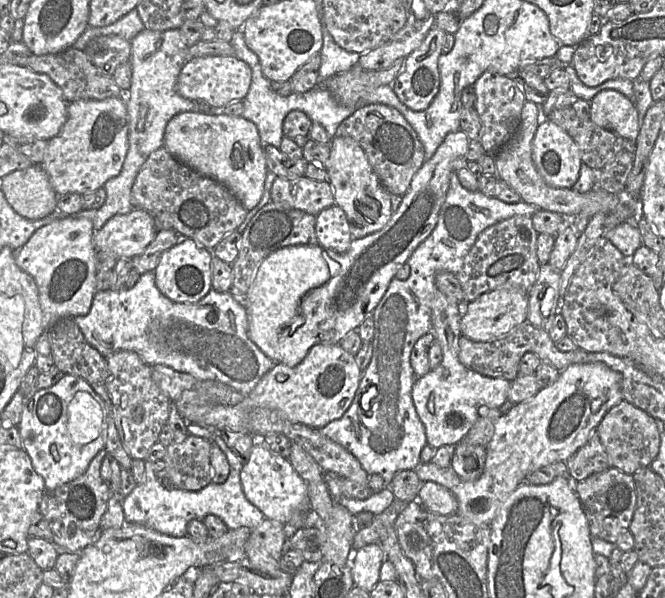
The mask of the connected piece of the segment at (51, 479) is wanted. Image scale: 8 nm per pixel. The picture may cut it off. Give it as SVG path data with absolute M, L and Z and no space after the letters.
M71 375L63 376L55 385L40 390L25 402L18 425L23 450L29 455L34 470L43 477L46 492L54 491L86 472L93 458L105 448L107 428L107 410L104 401L86 380Z

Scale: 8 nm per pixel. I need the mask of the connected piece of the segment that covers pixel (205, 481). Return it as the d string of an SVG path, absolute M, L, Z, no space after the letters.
M193 435L181 443L173 443L167 447L163 461L175 489L197 492L212 483L211 448L210 441Z

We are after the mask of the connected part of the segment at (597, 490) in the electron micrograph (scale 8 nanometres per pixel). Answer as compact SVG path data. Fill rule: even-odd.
M610 467L576 482L575 489L588 520L592 537L616 544L619 535L631 524L635 512L637 492L633 476L616 467Z

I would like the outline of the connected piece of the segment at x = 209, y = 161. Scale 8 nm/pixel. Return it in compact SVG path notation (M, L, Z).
M177 114L166 125L163 146L181 163L228 188L247 211L261 200L268 171L263 144L255 124L242 116Z

